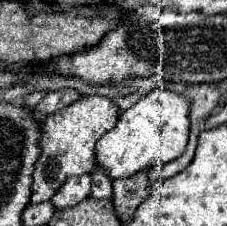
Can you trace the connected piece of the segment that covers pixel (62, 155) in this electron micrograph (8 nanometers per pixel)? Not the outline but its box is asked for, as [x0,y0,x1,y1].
[31,97,119,203]

